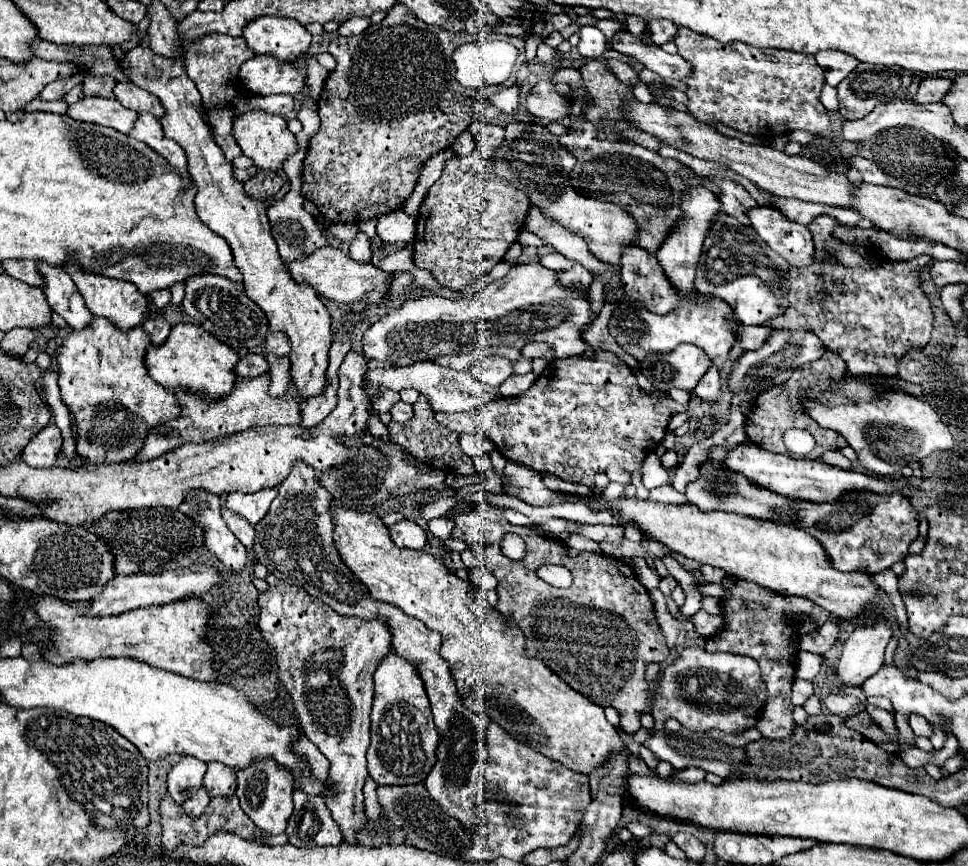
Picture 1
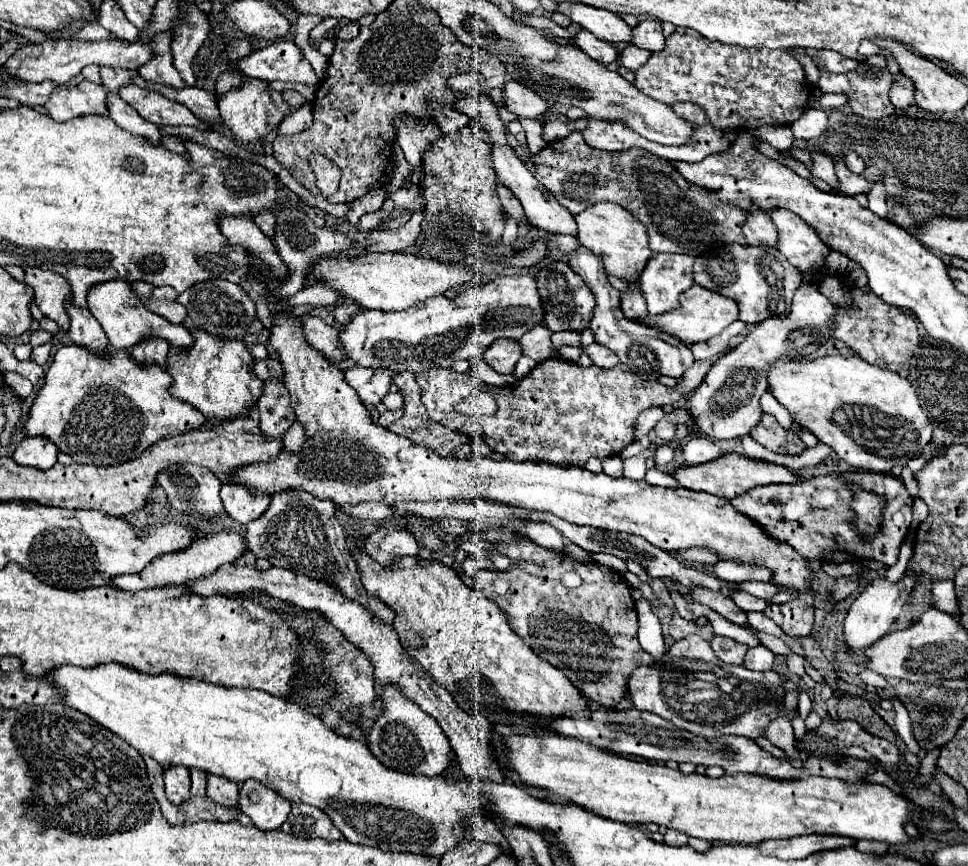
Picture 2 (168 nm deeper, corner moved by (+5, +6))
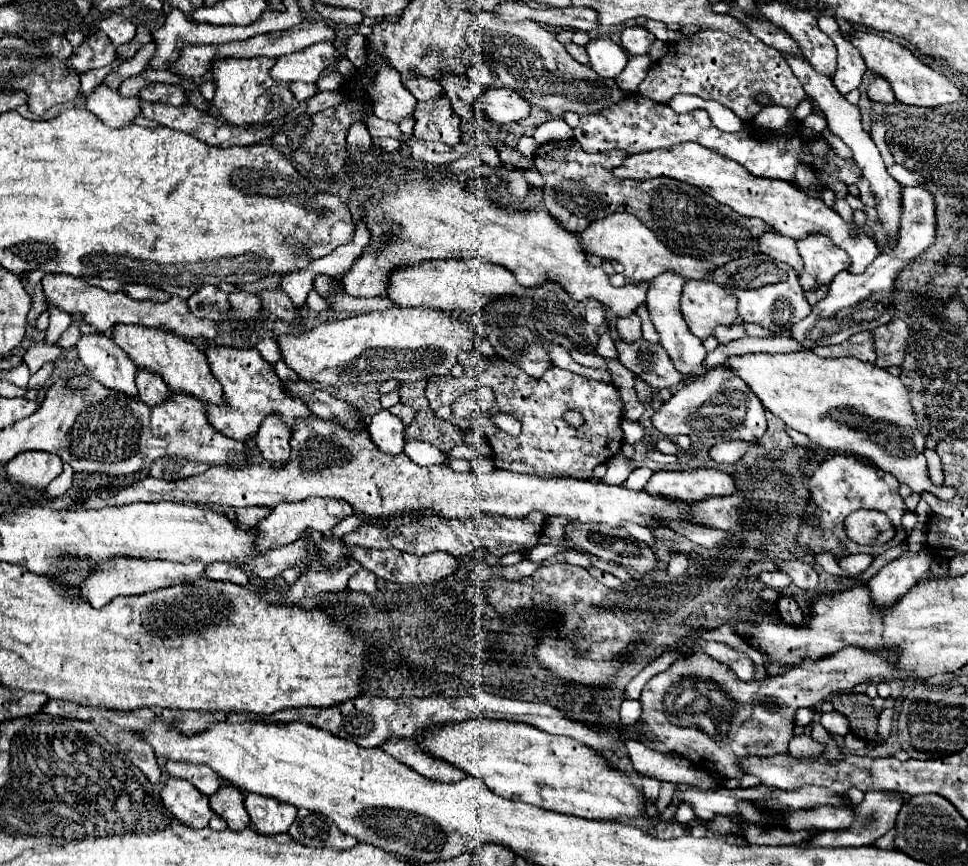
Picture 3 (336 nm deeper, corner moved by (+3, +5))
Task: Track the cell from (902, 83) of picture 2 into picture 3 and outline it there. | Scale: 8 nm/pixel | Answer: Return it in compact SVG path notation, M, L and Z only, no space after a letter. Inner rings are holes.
M876 77L876 81L868 87L868 97L880 105L894 105L896 103L894 91L884 77Z

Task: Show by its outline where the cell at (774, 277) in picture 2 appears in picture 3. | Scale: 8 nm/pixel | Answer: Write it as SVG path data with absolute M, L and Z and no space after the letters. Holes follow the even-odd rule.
M764 253L732 259L730 263L710 271L708 279L738 297L738 313L746 323L756 323L772 333L788 333L796 321L810 313L810 303L804 297L796 271L788 263L780 261L778 265Z

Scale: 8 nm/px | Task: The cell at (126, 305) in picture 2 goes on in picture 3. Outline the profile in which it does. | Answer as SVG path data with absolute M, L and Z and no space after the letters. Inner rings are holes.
M114 325L112 327L112 341L118 343L118 347L122 347L128 353L128 357L136 363L136 367L160 373L164 377L164 381L168 383L170 391L184 391L188 395L194 395L200 401L224 405L222 387L214 379L204 351L200 351L194 343L182 339L174 331L168 331L168 329L164 331L164 327Z

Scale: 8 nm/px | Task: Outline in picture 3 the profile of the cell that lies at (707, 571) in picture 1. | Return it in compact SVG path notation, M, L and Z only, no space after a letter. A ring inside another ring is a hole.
M764 571L764 573L760 573L758 575L760 577L760 581L764 583L764 585L768 585L768 587L772 587L772 589L784 589L784 587L788 587L792 581L790 581L790 577L788 575L784 575L784 573L780 573L780 571Z

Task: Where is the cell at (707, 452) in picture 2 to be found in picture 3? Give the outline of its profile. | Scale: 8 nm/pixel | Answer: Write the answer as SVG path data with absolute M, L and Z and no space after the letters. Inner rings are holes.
M720 441L714 447L710 447L708 455L712 461L722 463L722 465L732 465L736 463L748 449L748 443L734 443L734 441Z

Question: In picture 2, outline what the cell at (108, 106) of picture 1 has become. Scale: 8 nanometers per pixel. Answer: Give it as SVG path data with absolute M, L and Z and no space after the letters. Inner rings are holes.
M80 82L72 88L58 86L52 90L48 102L44 104L48 116L56 122L66 122L68 118L84 114L106 114L106 90L94 82Z

